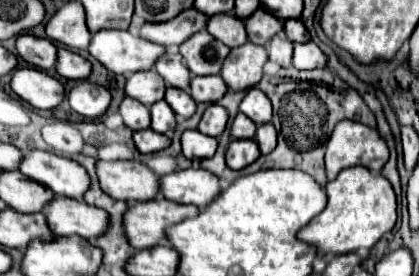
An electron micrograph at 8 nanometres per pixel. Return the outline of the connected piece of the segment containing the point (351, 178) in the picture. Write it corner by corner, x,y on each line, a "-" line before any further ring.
350,167
340,171
340,175
326,185
328,205
316,215
306,227
298,231
298,239
316,247
320,255
344,255
358,249
372,249
376,241
392,231
396,223
396,195
386,177
374,175
366,167

